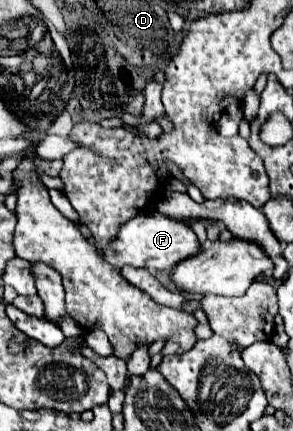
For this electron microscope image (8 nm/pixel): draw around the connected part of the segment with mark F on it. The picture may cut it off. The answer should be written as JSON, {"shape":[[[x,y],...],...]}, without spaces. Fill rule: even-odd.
{"shape":[[[49,190],[49,196],[51,196],[51,202],[57,206],[57,210],[77,224],[77,228],[87,238],[87,242],[115,270],[121,270],[123,266],[135,266],[135,268],[147,268],[147,270],[167,270],[167,268],[173,268],[177,262],[181,262],[181,260],[185,260],[189,256],[195,256],[201,250],[195,232],[187,224],[175,222],[175,220],[171,220],[171,218],[167,218],[167,216],[163,216],[159,212],[153,212],[153,210],[147,210],[143,214],[137,214],[129,222],[123,222],[123,226],[119,226],[119,230],[117,230],[115,240],[111,240],[103,250],[103,246],[99,246],[91,238],[91,232],[87,230],[87,226],[83,226],[83,222],[79,222],[79,214],[73,210],[71,202],[67,200],[67,196],[63,192],[59,192],[59,190]]]}

